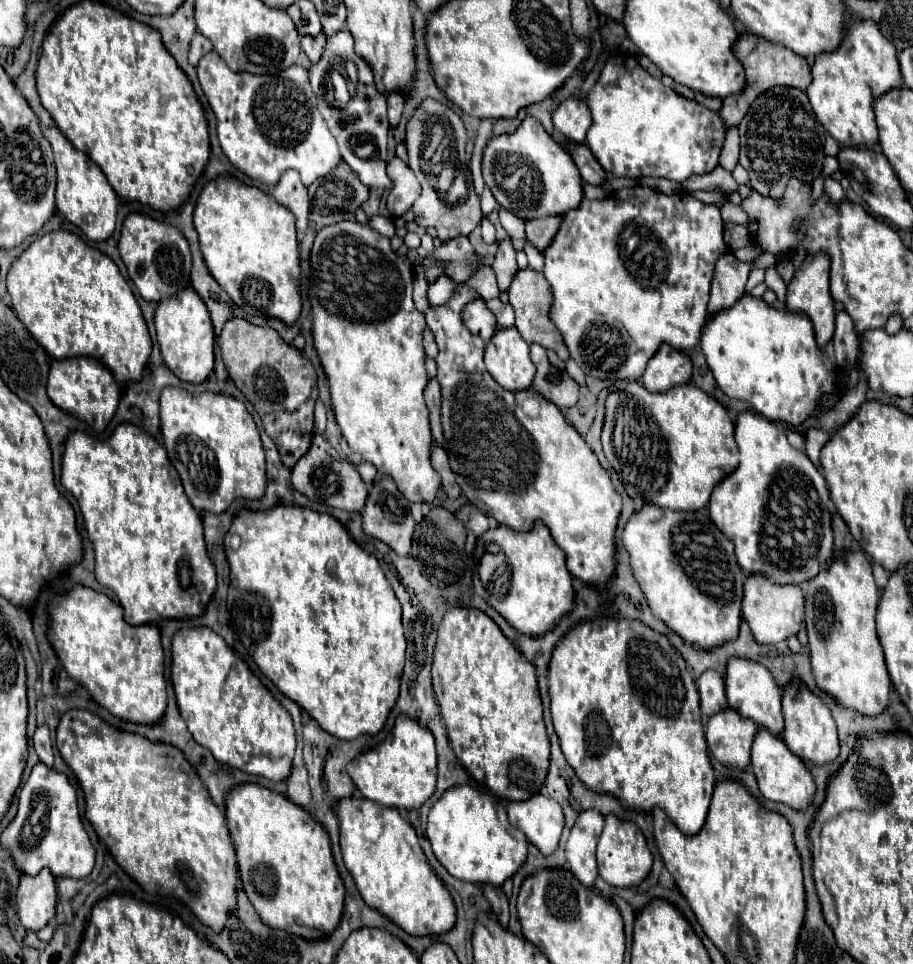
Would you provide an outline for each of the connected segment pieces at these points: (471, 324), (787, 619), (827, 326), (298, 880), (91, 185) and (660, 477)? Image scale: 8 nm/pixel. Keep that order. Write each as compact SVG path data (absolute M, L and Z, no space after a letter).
M483 299L469 301L469 303L465 305L465 309L461 311L461 319L463 319L463 325L465 325L473 335L479 335L485 343L491 339L491 335L493 335L495 329L497 329L497 321L495 321L493 313L487 309L487 305L485 305Z
M757 573L747 575L743 587L743 619L749 623L753 637L757 643L779 643L797 635L805 623L805 607L803 593L797 585L775 585L767 581L767 577L759 577Z
M817 255L817 257L805 259L803 267L795 273L793 281L787 285L785 309L791 313L803 311L813 323L817 345L821 349L827 347L827 343L833 337L833 329L835 329L835 309L833 309L833 301L829 295L829 259L827 259L827 255Z
M243 783L227 793L225 817L237 851L243 889L261 921L303 939L331 935L343 915L345 889L335 869L325 827L285 795L257 783Z
M53 125L43 131L43 135L49 139L53 147L55 167L57 167L57 193L55 193L55 205L57 209L77 227L83 229L83 233L91 241L103 241L113 235L115 231L115 217L117 217L117 205L119 197L111 189L107 177L103 177L103 171L79 149L67 141L67 137Z
M631 381L623 391L611 391L605 401L601 443L605 457L631 499L675 511L703 509L709 503L711 489L739 465L739 453L733 441L733 421L729 419L725 407L713 395L691 383L669 389L667 393L651 393L641 383Z

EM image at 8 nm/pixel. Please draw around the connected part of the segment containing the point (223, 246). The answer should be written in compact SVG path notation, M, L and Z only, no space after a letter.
M219 175L203 187L195 205L193 221L199 233L201 253L211 275L229 293L237 307L241 307L249 315L277 317L289 325L299 317L299 251L295 235L295 217L287 207L279 205L273 197L265 195L257 187L245 185L233 177Z

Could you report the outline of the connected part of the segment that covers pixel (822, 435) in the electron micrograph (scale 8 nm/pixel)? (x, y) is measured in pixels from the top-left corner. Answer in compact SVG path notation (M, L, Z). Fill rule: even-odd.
M810 429L805 438L806 454L812 463L820 466L820 452L825 443L830 439L831 432L824 432L819 429Z

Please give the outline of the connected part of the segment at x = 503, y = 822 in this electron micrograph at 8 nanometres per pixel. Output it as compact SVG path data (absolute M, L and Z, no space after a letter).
M469 785L447 789L429 811L427 837L437 861L455 877L469 883L501 885L527 859L527 839L507 819L507 809L493 795L481 795Z

